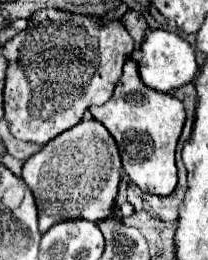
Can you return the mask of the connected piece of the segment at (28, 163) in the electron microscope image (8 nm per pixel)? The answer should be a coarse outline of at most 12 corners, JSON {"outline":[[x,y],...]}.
{"outline":[[81,120],[29,156],[39,230],[111,214],[113,136]]}

